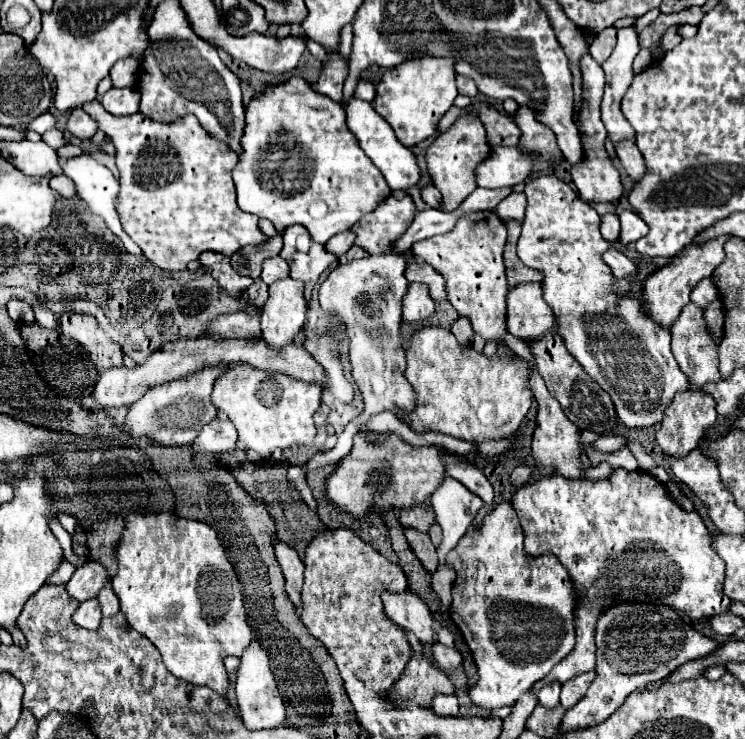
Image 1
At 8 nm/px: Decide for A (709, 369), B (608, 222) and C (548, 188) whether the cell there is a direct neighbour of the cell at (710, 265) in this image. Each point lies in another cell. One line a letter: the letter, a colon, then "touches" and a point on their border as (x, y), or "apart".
A: touches (679, 314)
B: apart
C: touches (648, 317)

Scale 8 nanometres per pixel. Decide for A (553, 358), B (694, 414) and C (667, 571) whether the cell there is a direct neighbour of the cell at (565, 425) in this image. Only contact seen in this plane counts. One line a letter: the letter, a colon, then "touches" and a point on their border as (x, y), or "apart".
A: touches (556, 400)
B: apart
C: touches (568, 477)

